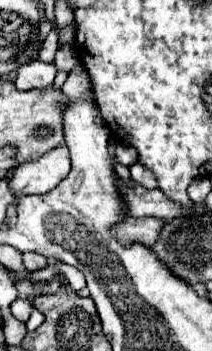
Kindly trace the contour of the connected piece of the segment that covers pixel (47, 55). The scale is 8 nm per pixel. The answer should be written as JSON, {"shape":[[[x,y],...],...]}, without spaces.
{"shape":[[[55,30],[49,33],[46,37],[42,51],[40,51],[40,55],[38,55],[38,59],[42,59],[42,61],[50,63],[54,61],[55,53],[58,49],[58,35]]]}

